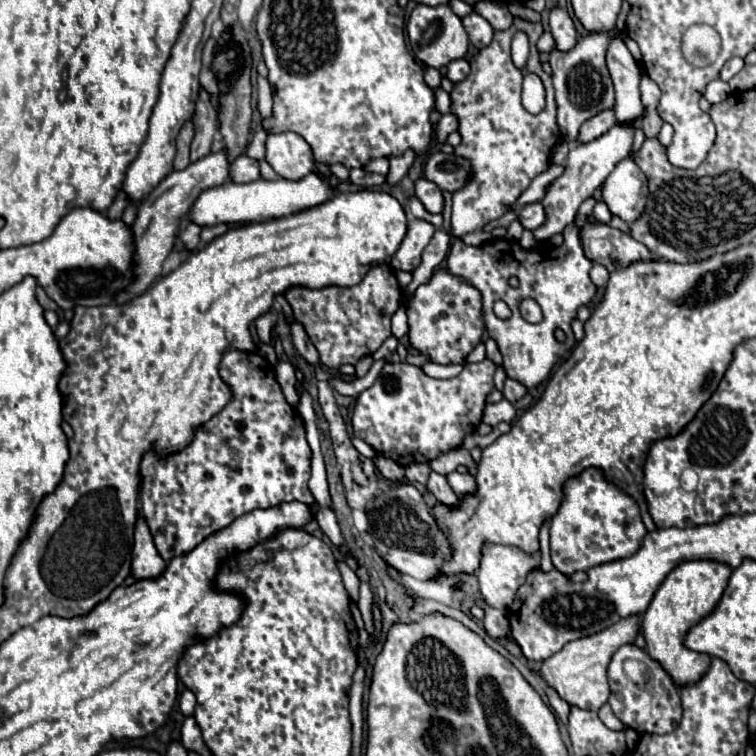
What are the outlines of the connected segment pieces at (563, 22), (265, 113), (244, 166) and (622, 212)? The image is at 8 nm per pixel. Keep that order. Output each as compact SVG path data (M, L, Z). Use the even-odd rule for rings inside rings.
M556 7L550 13L550 31L554 35L554 41L556 41L558 49L568 51L568 49L574 47L574 43L576 43L576 29L574 29L572 17L568 15L566 9Z
M262 76L257 78L257 90L258 90L258 110L263 118L268 118L272 114L272 93L271 87L267 79Z
M248 155L236 157L234 163L230 165L230 179L234 183L250 183L250 181L256 181L258 177L260 177L258 161L250 159Z
M626 157L604 181L602 199L612 215L618 215L626 223L632 223L640 217L644 209L644 197L640 199L640 189L640 167L634 163L632 157Z

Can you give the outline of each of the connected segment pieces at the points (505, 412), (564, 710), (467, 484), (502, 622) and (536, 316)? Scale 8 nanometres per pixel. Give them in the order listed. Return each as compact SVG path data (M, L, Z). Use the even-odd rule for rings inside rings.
M502 399L500 403L488 403L486 405L486 411L484 411L484 417L482 417L482 423L486 425L498 425L500 421L506 421L506 423L512 423L516 417L516 409L512 407L510 401Z
M546 687L546 695L548 695L548 699L550 699L550 705L552 705L552 709L556 711L556 715L558 715L558 719L562 721L562 723L568 723L568 713L570 713L570 705L568 703L564 703L550 687Z
M452 471L452 473L446 475L446 479L448 479L448 483L450 483L450 487L454 489L456 495L464 495L464 493L472 493L472 491L476 491L474 477L468 475L468 473L466 473L466 475L460 475L458 471Z
M476 601L476 605L484 611L484 627L486 627L486 633L490 637L506 637L508 635L508 619L506 619L506 613L504 611L496 611L492 607L488 607L484 601Z
M532 299L520 301L520 315L522 315L526 321L530 321L530 323L540 323L540 319L542 319L540 305L534 303Z

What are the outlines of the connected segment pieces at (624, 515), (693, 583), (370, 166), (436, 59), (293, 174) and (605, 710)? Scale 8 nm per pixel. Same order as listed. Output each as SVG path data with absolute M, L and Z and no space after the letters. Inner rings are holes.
M586 469L564 485L564 503L550 523L552 563L558 571L564 571L564 575L586 571L588 567L632 555L644 535L646 527L636 501L618 487L612 487L600 471Z
M696 559L696 561L684 561L678 567L674 567L664 583L658 587L650 607L646 609L642 617L642 633L646 639L646 651L652 659L660 661L660 665L668 671L668 675L676 681L676 685L688 685L696 683L700 675L708 669L710 657L704 653L696 653L684 647L686 631L696 625L700 619L704 619L714 605L718 603L728 577L732 573L732 567L726 563L710 561L710 559Z
M388 158L373 159L364 166L364 169L368 172L387 175L389 172L389 160Z
M416 5L416 9L408 17L408 37L414 55L426 65L440 69L450 61L462 59L468 51L468 35L464 31L462 21L452 13L448 5Z
M292 131L268 135L266 161L284 179L302 179L308 171L316 171L312 149Z
M608 703L598 711L598 717L600 717L600 721L602 721L608 729L612 729L612 731L626 731L626 727L616 719L616 715L614 715L612 709L608 707Z

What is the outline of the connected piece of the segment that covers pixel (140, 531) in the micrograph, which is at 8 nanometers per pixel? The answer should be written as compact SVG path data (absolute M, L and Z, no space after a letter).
M138 517L136 533L134 533L134 549L132 549L132 577L136 581L142 579L156 579L166 569L166 563L160 559L148 525L142 517Z

